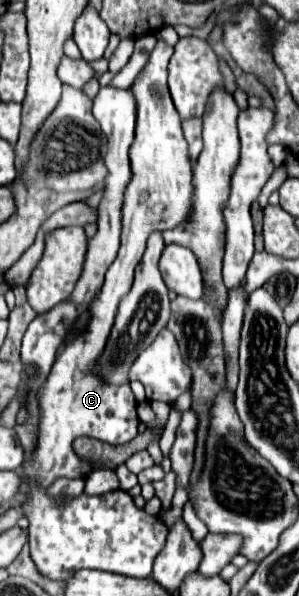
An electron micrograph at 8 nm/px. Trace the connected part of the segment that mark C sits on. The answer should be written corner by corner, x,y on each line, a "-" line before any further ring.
158,40
148,64
140,70
130,88
136,98
138,116
136,140
130,148
134,176
124,194
122,208
122,244
116,260
106,272
102,290
90,306
90,318
84,330
72,336
72,340
68,340
58,350
52,372
46,384
40,388
40,438
34,454
24,460
24,480
26,476
36,476
44,486
50,486
60,476
86,476
92,468
72,450
72,442
78,436
100,438
108,444
124,444
138,434
140,420
136,414
136,398
130,390
130,384
108,384
98,374
94,374
94,368
108,344
108,336
116,320
116,308
132,286
134,268
144,254
150,232
174,228
190,214
192,162
188,158
188,144
182,136
180,116
172,104
166,84
168,60
172,52
174,50
164,40

